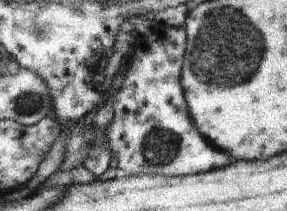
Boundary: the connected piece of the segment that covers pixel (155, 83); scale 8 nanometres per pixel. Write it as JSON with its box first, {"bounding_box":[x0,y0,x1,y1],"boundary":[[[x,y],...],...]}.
{"bounding_box":[105,22,232,176],"boundary":[[[155,22],[151,31],[149,31],[149,35],[145,36],[143,41],[137,41],[135,45],[133,44],[129,54],[124,59],[127,72],[124,77],[119,78],[118,88],[114,92],[114,118],[105,131],[105,137],[115,164],[126,171],[128,176],[195,175],[195,173],[205,173],[205,171],[211,171],[211,169],[227,167],[232,161],[230,155],[213,147],[212,143],[201,137],[200,131],[197,131],[197,127],[193,125],[193,120],[187,111],[184,89],[180,84],[186,47],[184,26],[174,27]]]}

